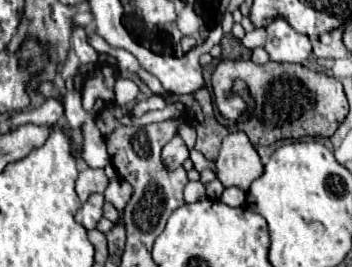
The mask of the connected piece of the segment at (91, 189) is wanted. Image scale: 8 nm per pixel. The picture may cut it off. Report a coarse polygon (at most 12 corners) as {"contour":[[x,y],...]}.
{"contour":[[80,169],[76,193],[86,201],[92,193],[104,193],[108,177],[104,169]]}

